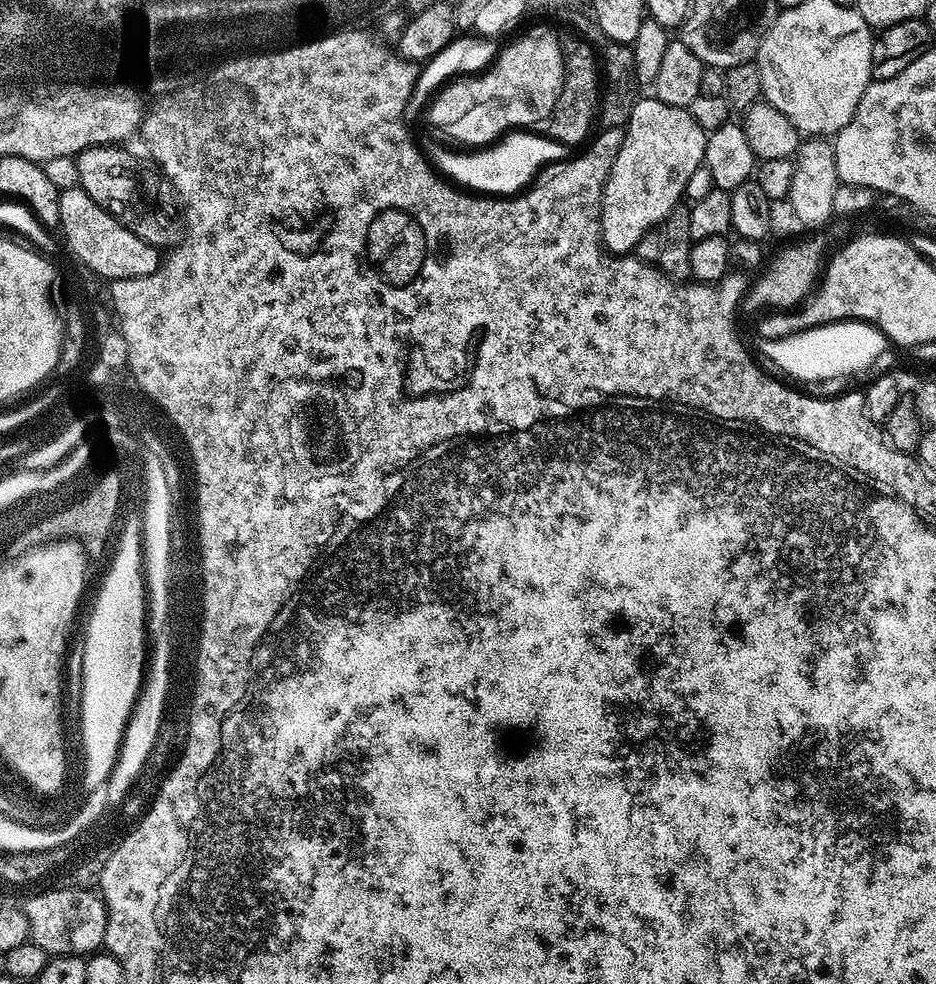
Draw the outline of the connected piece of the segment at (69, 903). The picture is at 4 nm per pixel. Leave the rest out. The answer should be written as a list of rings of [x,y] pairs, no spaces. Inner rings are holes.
[[[56,892],[33,900],[29,905],[37,945],[52,956],[83,956],[95,953],[104,943],[108,908],[100,896],[93,899],[87,893]]]

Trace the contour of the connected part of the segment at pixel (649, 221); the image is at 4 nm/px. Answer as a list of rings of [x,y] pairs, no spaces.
[[[655,98],[637,99],[627,113],[628,124],[623,125],[622,146],[610,166],[610,174],[604,180],[604,193],[600,199],[600,238],[603,247],[612,254],[628,254],[647,232],[659,229],[664,219],[681,203],[684,191],[692,175],[701,171],[708,133],[694,122],[687,108],[670,106]]]

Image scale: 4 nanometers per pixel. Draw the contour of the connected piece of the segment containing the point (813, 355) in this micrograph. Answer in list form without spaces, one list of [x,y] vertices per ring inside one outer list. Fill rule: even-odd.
[[[850,320],[823,324],[784,339],[760,340],[758,346],[784,373],[804,383],[817,378],[851,377],[868,369],[888,347],[888,339],[868,321]]]

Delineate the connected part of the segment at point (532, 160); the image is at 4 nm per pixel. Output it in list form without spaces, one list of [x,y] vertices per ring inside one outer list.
[[[512,130],[494,146],[480,151],[478,148],[470,154],[458,154],[440,144],[423,147],[425,159],[445,179],[464,187],[469,191],[508,197],[523,191],[535,179],[536,173],[545,165],[565,160],[569,157],[570,150],[567,145],[552,140],[547,135],[532,134],[530,130]]]

